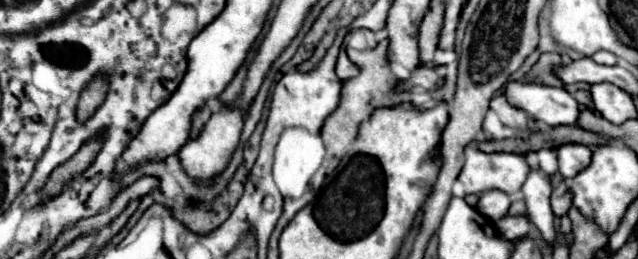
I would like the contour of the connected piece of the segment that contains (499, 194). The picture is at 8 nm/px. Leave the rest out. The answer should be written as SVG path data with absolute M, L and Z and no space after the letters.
M486 190L480 194L476 208L480 214L484 214L492 222L496 222L506 216L506 212L510 208L510 198L502 190Z

